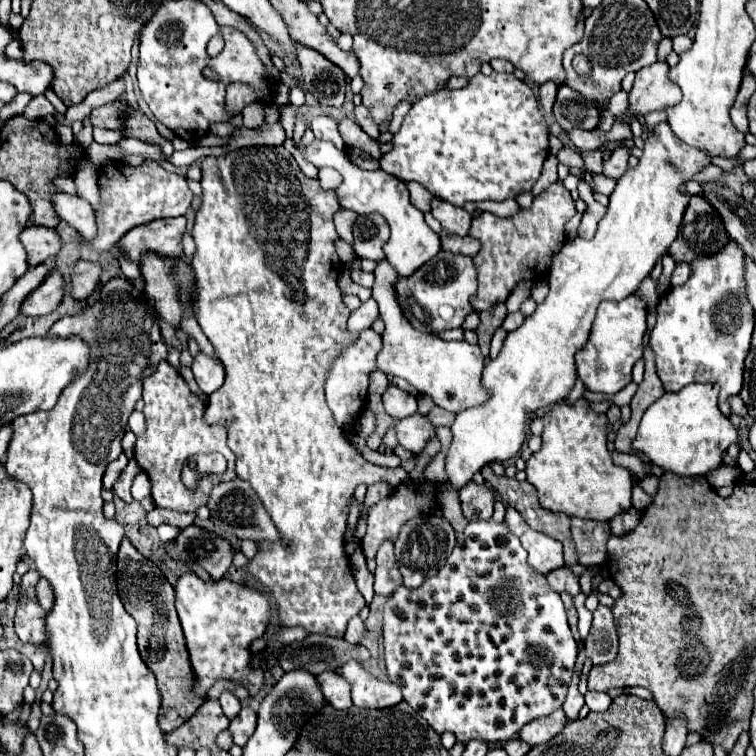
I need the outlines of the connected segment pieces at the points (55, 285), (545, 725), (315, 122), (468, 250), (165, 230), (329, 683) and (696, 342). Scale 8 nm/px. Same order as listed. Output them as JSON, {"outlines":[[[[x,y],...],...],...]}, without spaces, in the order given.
{"outlines":[[[[51,272],[47,280],[27,296],[21,306],[21,314],[25,316],[45,316],[51,314],[63,300],[65,294],[65,280],[61,272]]],[[[563,708],[555,710],[553,714],[545,716],[545,718],[537,718],[529,724],[525,724],[521,730],[519,730],[519,738],[525,740],[529,746],[539,746],[539,744],[545,744],[549,742],[553,736],[557,736],[563,726],[567,722],[567,716],[563,712]]],[[[317,116],[311,120],[311,126],[309,126],[313,132],[315,132],[315,138],[319,140],[329,140],[333,142],[337,148],[345,150],[345,142],[337,130],[337,122],[333,118],[327,118],[327,116]]],[[[443,234],[441,236],[441,246],[443,246],[443,250],[459,252],[459,254],[465,254],[465,256],[475,256],[481,250],[481,242],[475,240],[475,238],[471,238],[471,236],[457,238],[457,236]]],[[[185,216],[177,218],[161,218],[149,224],[141,224],[131,228],[113,248],[125,250],[133,262],[139,262],[139,254],[145,250],[153,250],[163,256],[183,256],[181,238],[187,230]]],[[[323,672],[317,676],[323,694],[333,704],[336,710],[345,711],[353,706],[351,686],[341,674],[337,672]]],[[[729,240],[719,254],[691,262],[691,276],[681,286],[671,286],[657,304],[657,324],[651,330],[651,348],[657,358],[657,374],[665,392],[677,392],[691,382],[715,382],[721,386],[719,410],[729,416],[729,398],[743,388],[743,364],[749,354],[753,332],[753,306],[745,296],[745,252],[735,240]]]]}

